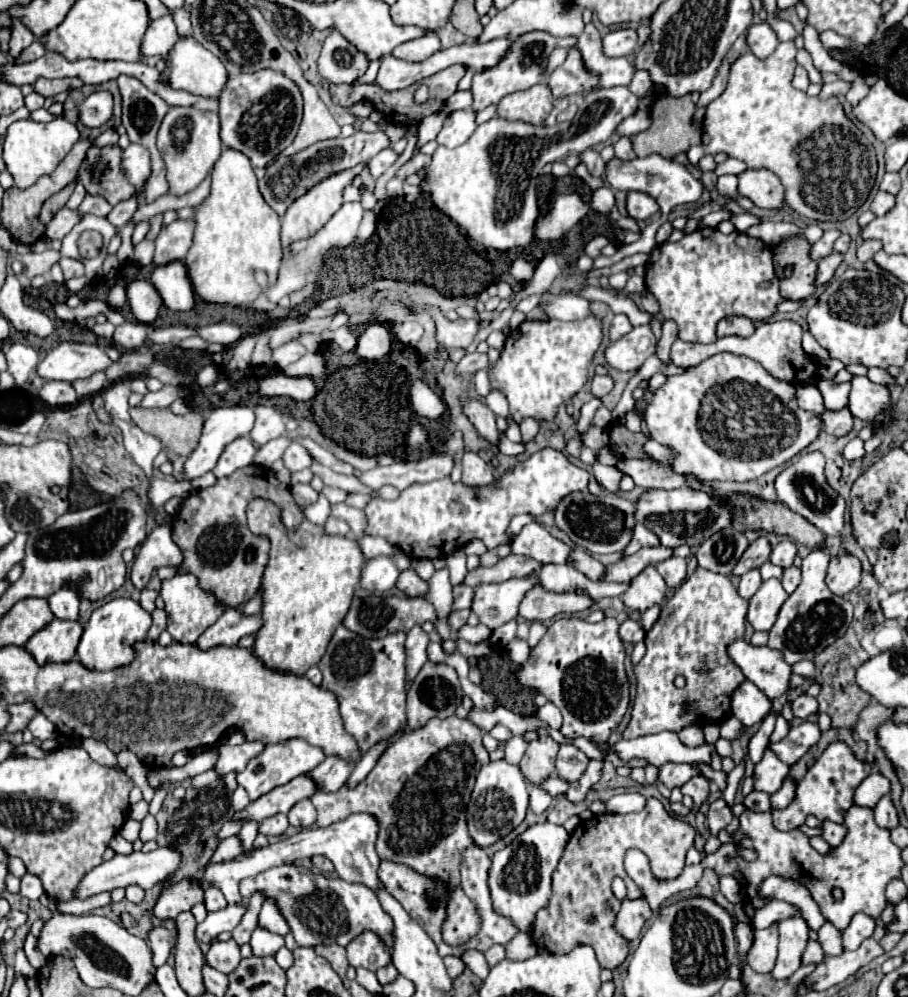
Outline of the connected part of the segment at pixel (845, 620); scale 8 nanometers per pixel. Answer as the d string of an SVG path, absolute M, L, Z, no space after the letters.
M820 547L802 559L802 583L784 601L774 627L768 631L768 647L782 651L784 659L790 665L802 659L814 659L818 653L822 653L822 649L842 637L852 623L850 601L834 601L834 595L824 581L828 563L830 555L826 549Z

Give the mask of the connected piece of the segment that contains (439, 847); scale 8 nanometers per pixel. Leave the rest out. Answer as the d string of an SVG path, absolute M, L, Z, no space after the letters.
M456 715L446 719L430 719L424 727L406 731L394 743L390 743L388 749L378 759L376 767L356 787L344 785L336 793L318 791L312 795L312 803L318 811L318 821L316 821L318 827L344 821L352 813L370 813L378 821L376 849L382 861L398 861L402 865L410 865L410 869L414 869L416 873L422 873L424 877L430 879L438 879L450 889L448 891L450 901L446 903L446 921L442 925L442 939L450 947L458 947L470 941L482 925L478 907L460 889L460 865L464 861L464 851L468 847L474 847L474 841L470 841L470 833L466 825L466 805L470 801L476 775L480 767L486 765L488 761L490 761L488 751L482 745L482 731L476 725Z

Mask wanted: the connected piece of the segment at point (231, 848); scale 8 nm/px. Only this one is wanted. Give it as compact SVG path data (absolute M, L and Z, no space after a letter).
M232 835L232 837L224 839L224 841L218 845L218 849L216 849L209 863L233 859L238 856L238 853L242 853L242 839L240 839L238 835Z

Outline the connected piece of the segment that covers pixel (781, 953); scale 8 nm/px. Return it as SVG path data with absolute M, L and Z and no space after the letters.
M802 917L780 921L778 961L772 969L774 979L788 979L802 965L802 953L810 941L808 933L810 929Z

